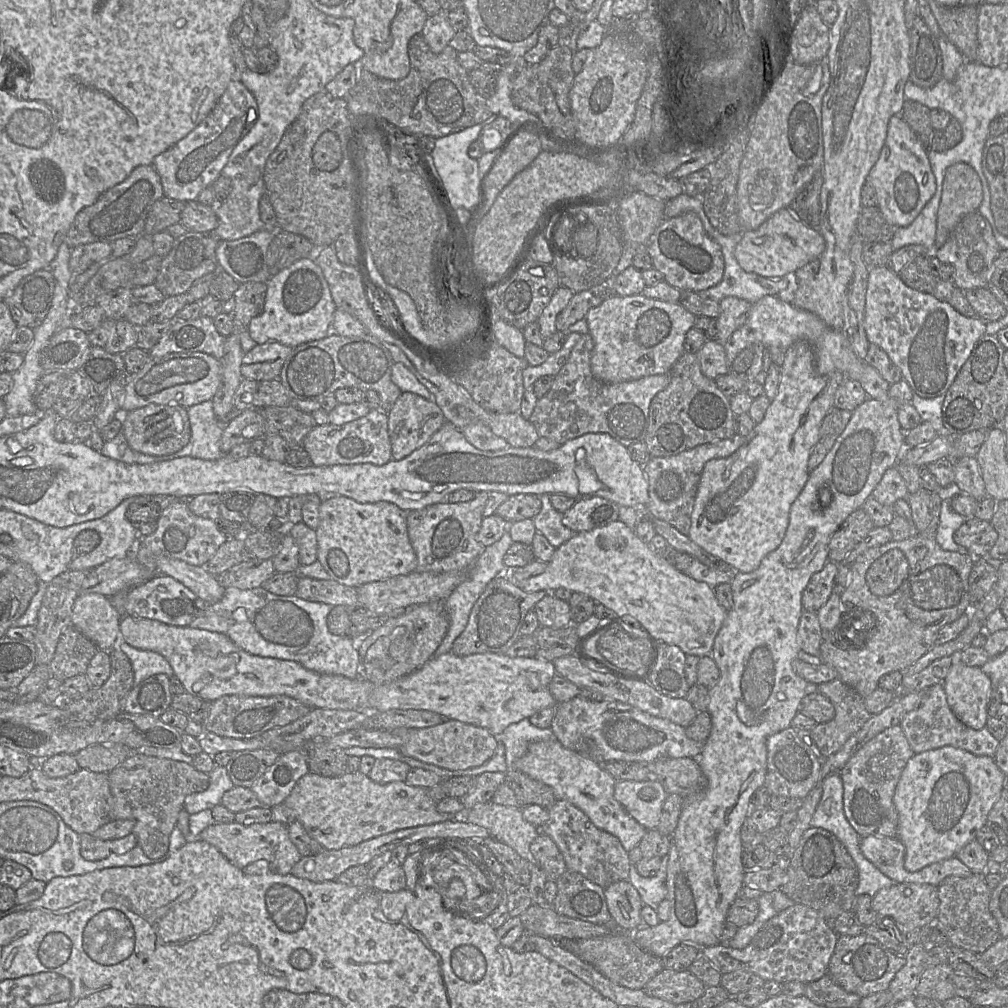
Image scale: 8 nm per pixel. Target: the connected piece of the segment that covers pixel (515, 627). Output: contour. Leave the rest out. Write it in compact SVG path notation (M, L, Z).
M502 575L490 581L473 605L467 625L455 639L450 652L457 656L504 652L521 637L520 629L528 611L547 594L554 591L524 592Z

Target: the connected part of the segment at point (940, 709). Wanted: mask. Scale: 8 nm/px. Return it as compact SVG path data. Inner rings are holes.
M943 683L933 685L925 692L925 699L920 706L908 712L899 724L914 754L928 750L953 746L977 756L995 756L999 741L984 727L975 730L962 723L953 713L947 702Z

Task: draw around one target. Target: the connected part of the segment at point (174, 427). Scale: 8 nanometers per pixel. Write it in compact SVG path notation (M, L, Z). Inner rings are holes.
M149 404L128 411L122 424L122 432L132 450L155 456L175 453L184 448L191 438L188 413L180 405Z

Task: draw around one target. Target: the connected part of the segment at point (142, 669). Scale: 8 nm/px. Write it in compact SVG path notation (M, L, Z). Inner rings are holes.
M122 639L118 641L117 647L114 646L112 649L114 648L121 649L130 659L134 670L134 685L138 685L144 679L155 674L161 673L161 674L166 674L168 677L174 676L174 671L170 663L167 661L165 657L163 657L162 655L156 652L149 651L149 650L141 650L138 648L132 647Z

